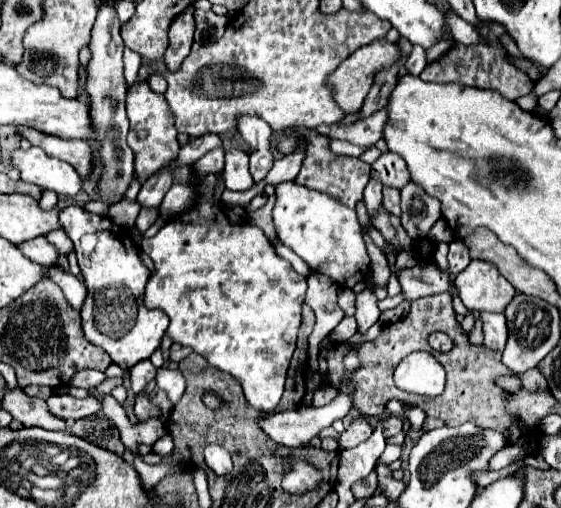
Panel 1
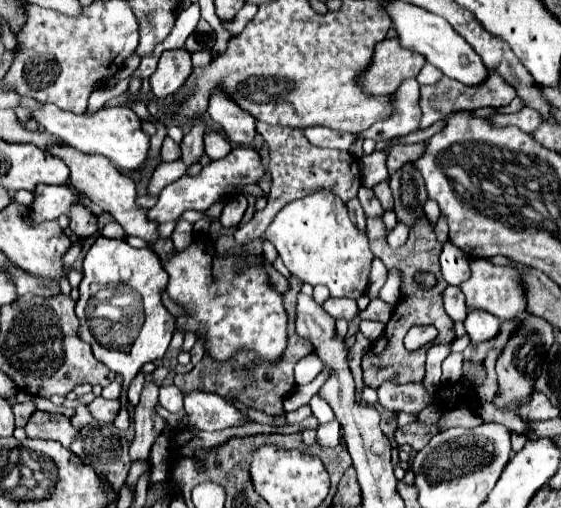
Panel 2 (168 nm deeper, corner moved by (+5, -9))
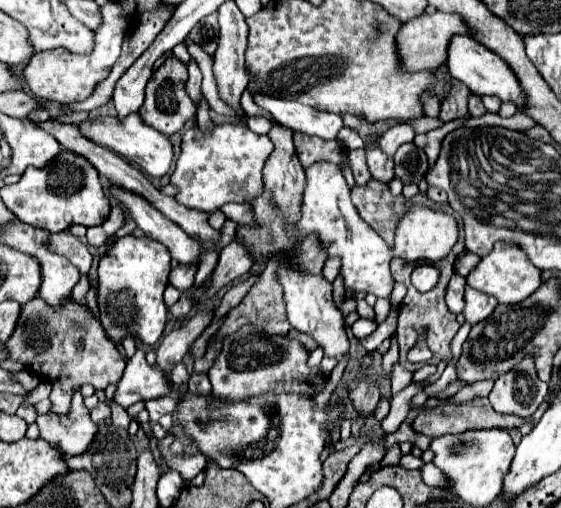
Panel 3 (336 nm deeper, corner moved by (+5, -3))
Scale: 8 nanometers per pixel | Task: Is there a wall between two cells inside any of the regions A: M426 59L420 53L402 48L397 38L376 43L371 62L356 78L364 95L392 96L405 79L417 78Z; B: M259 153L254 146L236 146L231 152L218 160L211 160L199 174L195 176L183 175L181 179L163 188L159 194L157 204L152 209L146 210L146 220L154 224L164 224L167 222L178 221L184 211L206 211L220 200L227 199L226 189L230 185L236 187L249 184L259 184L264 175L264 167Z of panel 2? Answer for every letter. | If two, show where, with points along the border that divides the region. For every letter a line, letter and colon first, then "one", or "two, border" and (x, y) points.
A: one
B: one

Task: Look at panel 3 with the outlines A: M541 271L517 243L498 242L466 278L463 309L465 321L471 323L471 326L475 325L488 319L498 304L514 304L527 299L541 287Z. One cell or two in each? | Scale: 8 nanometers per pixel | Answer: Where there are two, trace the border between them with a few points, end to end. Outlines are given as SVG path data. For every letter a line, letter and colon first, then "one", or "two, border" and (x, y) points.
A: two, border (466, 285), (468, 284), (472, 288), (491, 294), (498, 303)

